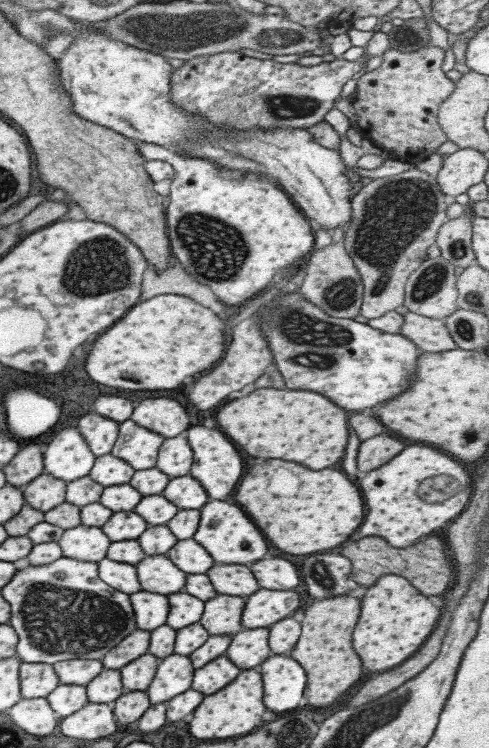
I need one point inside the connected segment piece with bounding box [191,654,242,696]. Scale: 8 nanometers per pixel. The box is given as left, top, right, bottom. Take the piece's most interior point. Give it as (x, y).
(214, 675)

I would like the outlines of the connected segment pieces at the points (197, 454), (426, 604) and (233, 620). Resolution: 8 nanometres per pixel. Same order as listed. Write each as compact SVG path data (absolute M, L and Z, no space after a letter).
M194 426L185 433L189 445L193 450L193 459L189 474L204 487L210 500L223 500L236 488L242 476L242 458L236 446L218 430L208 430L204 426Z
M382 576L362 598L362 614L354 630L354 650L366 672L390 670L408 660L430 636L440 618L440 608L422 596L402 576Z
M219 594L205 602L205 609L199 623L212 636L225 634L234 636L242 629L242 613L245 598Z

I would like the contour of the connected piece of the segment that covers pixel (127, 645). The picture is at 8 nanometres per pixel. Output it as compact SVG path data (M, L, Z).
M137 628L101 658L104 669L120 670L129 662L140 658L147 652L150 641L151 631Z

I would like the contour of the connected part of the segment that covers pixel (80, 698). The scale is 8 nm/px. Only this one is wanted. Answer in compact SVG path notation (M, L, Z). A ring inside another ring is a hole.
M62 683L47 696L47 699L52 710L62 719L74 714L89 702L85 686Z

